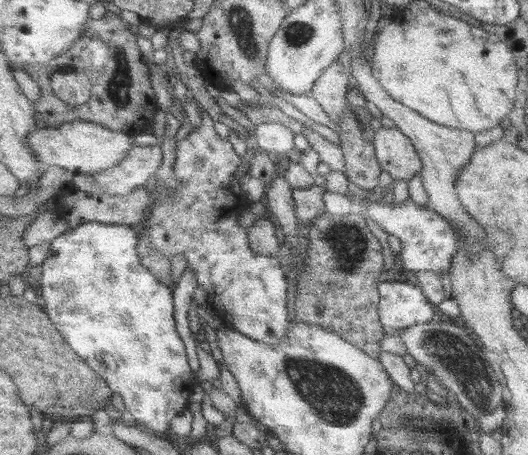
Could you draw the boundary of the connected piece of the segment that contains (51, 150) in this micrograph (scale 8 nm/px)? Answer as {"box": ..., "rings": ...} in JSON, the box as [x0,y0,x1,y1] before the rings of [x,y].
{"box":[30,121,136,174],"rings":[[[75,121],[74,123],[64,124],[62,127],[47,127],[46,129],[36,128],[34,134],[30,134],[30,145],[36,149],[36,153],[40,155],[42,162],[48,165],[56,164],[68,168],[76,174],[98,174],[110,168],[116,168],[122,164],[122,160],[136,147],[136,133],[135,132],[122,132],[114,131],[106,126],[94,124],[86,121]]]}

